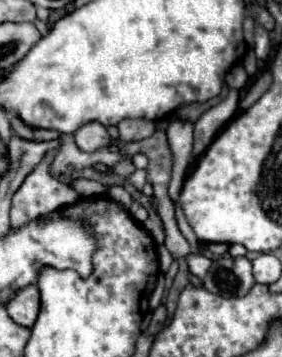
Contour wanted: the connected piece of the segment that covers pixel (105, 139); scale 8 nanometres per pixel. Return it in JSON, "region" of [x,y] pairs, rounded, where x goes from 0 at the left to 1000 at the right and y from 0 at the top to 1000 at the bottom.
{"region":[[[323,339],[323,345],[301,345],[294,356],[280,356],[266,367],[259,389],[266,389],[273,412],[294,423],[344,423],[344,417],[379,412],[394,401],[379,361],[344,339]]]}

